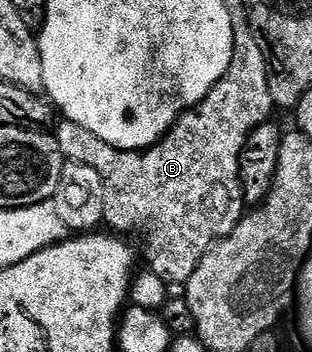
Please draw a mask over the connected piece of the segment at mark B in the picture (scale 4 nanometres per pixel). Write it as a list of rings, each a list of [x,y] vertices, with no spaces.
[[[238,21],[234,25],[234,56],[226,76],[190,110],[182,112],[173,126],[150,147],[142,151],[125,151],[100,141],[100,137],[88,133],[88,129],[69,121],[59,122],[53,128],[52,139],[57,150],[59,147],[69,162],[83,163],[96,169],[102,182],[102,217],[105,226],[110,226],[107,228],[114,233],[135,231],[142,238],[145,270],[156,273],[163,284],[180,285],[192,274],[203,252],[223,236],[230,235],[242,219],[244,203],[240,198],[242,184],[238,181],[238,154],[247,135],[259,123],[271,118],[270,111],[272,104],[266,57],[258,48],[249,27],[245,22]]]

